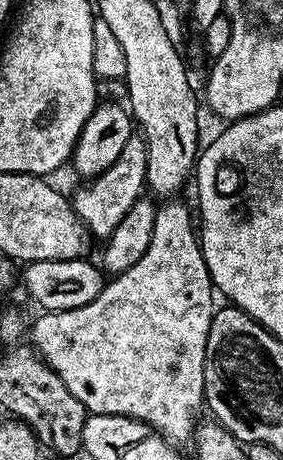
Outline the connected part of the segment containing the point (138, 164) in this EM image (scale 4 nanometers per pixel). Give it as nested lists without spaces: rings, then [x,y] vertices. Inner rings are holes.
[[[135,132],[127,140],[127,144],[123,144],[119,160],[115,160],[115,164],[111,164],[111,168],[107,168],[98,178],[85,184],[77,195],[72,195],[73,211],[81,217],[94,239],[107,240],[111,232],[115,232],[115,227],[118,226],[119,220],[123,220],[123,216],[127,216],[131,204],[135,204],[137,199],[142,197],[146,189],[146,176],[147,144],[140,133]]]

